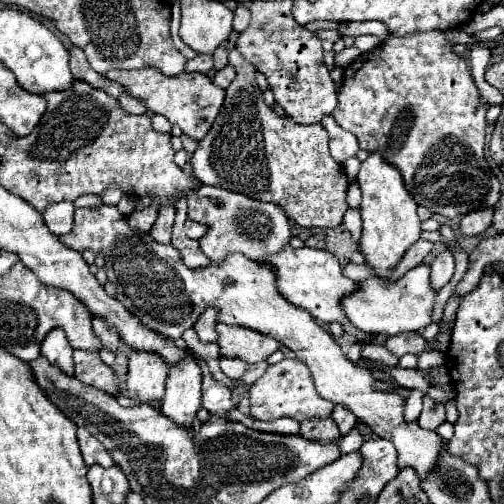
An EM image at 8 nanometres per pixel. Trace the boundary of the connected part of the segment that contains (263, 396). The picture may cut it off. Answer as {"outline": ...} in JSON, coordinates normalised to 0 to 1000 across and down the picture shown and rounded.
{"outline":[[[560,712],[548,724],[536,724],[500,768],[496,768],[496,808],[500,827],[516,835],[544,835],[556,827],[579,827],[591,835],[623,827],[655,827],[663,804],[631,784],[619,760],[615,736],[591,712]]]}

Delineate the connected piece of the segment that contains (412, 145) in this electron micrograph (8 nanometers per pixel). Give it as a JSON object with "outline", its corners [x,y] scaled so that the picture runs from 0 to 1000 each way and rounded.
{"outline":[[[877,62],[802,73],[774,69],[746,97],[718,105],[687,133],[671,181],[671,208],[659,224],[679,256],[706,268],[714,296],[754,304],[766,323],[794,339],[802,371],[829,407],[893,435],[933,419],[972,415],[992,395],[992,359],[960,315],[960,228],[968,208],[952,204],[952,181],[937,161],[929,125],[897,93]]]}

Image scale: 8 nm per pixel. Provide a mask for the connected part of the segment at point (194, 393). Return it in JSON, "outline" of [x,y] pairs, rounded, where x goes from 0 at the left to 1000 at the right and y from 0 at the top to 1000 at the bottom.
{"outline":[[[377,700],[369,704],[369,720],[361,728],[337,728],[329,756],[329,784],[321,792],[321,819],[349,835],[353,843],[381,843],[381,831],[393,815],[397,800],[397,764],[401,736]]]}

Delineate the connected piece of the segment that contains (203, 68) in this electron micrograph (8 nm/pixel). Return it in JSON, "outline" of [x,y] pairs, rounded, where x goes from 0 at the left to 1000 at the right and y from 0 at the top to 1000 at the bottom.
{"outline":[[[389,109],[385,117],[377,117],[377,121],[369,125],[369,141],[373,141],[373,145],[389,141],[389,145],[413,149],[413,145],[421,141],[421,109]]]}

